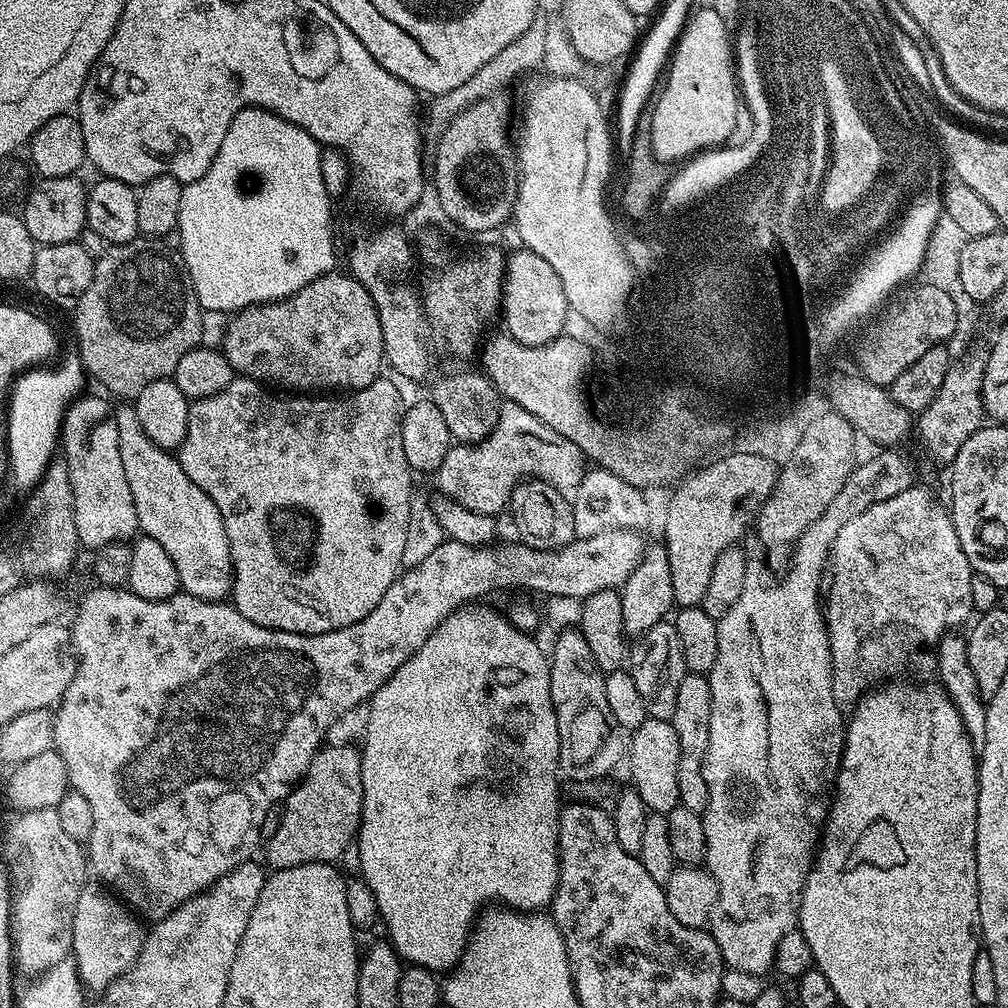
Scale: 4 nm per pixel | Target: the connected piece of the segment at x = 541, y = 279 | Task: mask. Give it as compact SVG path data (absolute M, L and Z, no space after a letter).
M527 250L519 251L513 256L511 253L506 260L502 324L504 320L505 326L508 327L505 328L507 335L513 336L518 342L522 342L526 346L542 346L552 340L557 340L565 331L564 323L567 322L568 316L570 317L566 290L562 290L562 278L558 278L558 274L554 274L554 270L550 266L550 262L546 262L546 258Z

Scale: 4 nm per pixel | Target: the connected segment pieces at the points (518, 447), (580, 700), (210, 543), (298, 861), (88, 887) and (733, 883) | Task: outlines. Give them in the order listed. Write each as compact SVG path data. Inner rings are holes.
M504 400L500 405L498 422L492 433L476 444L453 443L446 458L442 458L442 466L435 472L434 480L440 487L439 495L451 500L453 504L461 504L466 506L466 510L474 510L478 514L496 516L503 508L505 511L509 507L512 492L526 478L544 480L565 494L571 493L571 488L572 491L579 489L586 475L584 464L586 465L584 453L578 445L570 442L570 438L550 430L550 426L534 418L530 410L522 410L522 406L518 406L512 400Z
M564 630L559 633L560 636L553 646L552 652L550 648L550 698L554 702L554 710L558 718L558 738L560 739L560 771L565 777L569 776L569 781L586 781L586 780L603 780L609 775L608 771L615 766L616 763L623 761L626 756L626 732L618 726L618 718L614 718L614 714L610 714L610 705L606 703L606 682L604 681L605 672L600 669L598 662L594 662L594 653L591 652L590 646L586 642L586 638L579 630Z
M128 402L121 404L124 405L113 413L120 431L118 454L122 454L130 494L134 494L139 531L154 538L154 542L162 542L178 570L183 591L203 600L223 601L232 590L232 555L218 506L214 506L208 495L190 482L190 474L182 470L179 459L169 449L159 448L145 434L135 407Z
M340 744L337 748L321 747L308 767L307 775L297 783L283 801L284 817L276 824L272 837L267 837L268 860L273 869L293 868L303 864L331 864L343 857L347 848L353 847L360 831L360 815L362 814L362 760L361 749L347 748Z
M85 883L82 894L78 894L70 955L78 962L78 974L85 989L89 993L103 994L119 976L130 970L138 958L144 945L146 928L139 924L141 921L123 900L113 895L103 883L95 883Z
M880 450L877 451L877 456L872 456L869 460L861 459L856 467L852 469L850 478L846 478L846 482L842 485L842 490L838 490L838 494L834 494L834 498L830 502L830 506L826 506L826 510L822 512L822 518L815 520L812 525L802 534L802 538L796 541L792 559L783 573L784 576L779 580L777 573L769 568L767 563L749 562L746 566L746 579L742 585L742 594L738 597L738 602L734 602L734 606L730 606L730 610L726 610L726 614L720 620L716 621L716 629L718 630L718 658L714 658L714 666L706 673L708 681L710 682L710 742L706 746L706 758L702 766L702 778L706 778L706 794L708 795L708 808L702 813L704 817L704 829L706 830L706 854L704 855L704 864L708 869L708 873L714 877L718 882L718 898L716 905L712 911L712 919L710 921L710 931L714 942L718 946L718 950L722 954L725 965L734 970L742 970L742 974L754 974L755 976L763 977L764 972L771 973L773 971L772 963L774 962L774 954L778 950L778 942L786 934L790 934L796 927L800 918L800 899L804 893L804 884L808 880L808 871L812 868L813 859L818 851L818 845L822 839L822 829L824 821L828 819L828 810L830 807L830 786L835 785L836 776L840 773L840 760L844 757L844 733L846 731L846 716L842 713L841 705L837 704L834 698L834 686L832 685L832 655L830 654L830 642L828 641L828 622L826 619L825 609L822 607L822 584L820 588L820 575L825 575L826 569L830 564L830 557L832 554L832 547L838 538L838 530L842 530L842 526L846 522L850 522L850 518L854 518L858 514L862 514L862 510L870 510L870 506L874 506L878 502L886 502L886 498L894 498L894 494L902 494L908 488L913 487L914 480L912 480L912 464L904 456L899 456L896 450Z

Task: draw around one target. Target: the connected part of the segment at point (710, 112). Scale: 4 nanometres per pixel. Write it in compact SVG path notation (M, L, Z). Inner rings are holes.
M714 9L700 10L688 17L667 65L666 82L667 78L668 85L659 89L650 108L652 150L657 159L684 162L697 153L732 140L732 131L736 128L736 100L738 104L734 44L726 22L722 22Z

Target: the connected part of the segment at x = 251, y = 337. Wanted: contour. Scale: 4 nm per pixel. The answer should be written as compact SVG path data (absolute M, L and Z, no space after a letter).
M333 270L327 272L324 276L314 278L314 282L302 286L302 290L298 290L292 296L287 296L284 300L271 300L268 304L250 304L248 307L240 309L229 320L232 321L229 322L228 329L224 332L222 351L224 357L230 362L233 373L243 374L247 379L258 380L268 386L285 384L288 387L285 389L299 390L304 394L315 393L312 392L315 388L348 388L344 390L353 393L360 388L370 386L375 380L381 379L382 372L380 372L380 367L383 369L386 361L384 359L384 335L382 334L382 326L378 322L378 310L374 306L374 298L370 298L366 286L362 286L362 282L358 282L347 271Z

